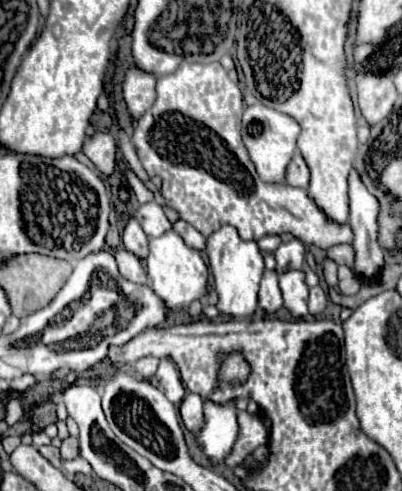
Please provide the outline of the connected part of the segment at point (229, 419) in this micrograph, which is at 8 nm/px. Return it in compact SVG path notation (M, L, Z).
M203 401L205 405L205 427L197 437L201 451L211 459L211 463L221 463L223 457L231 451L231 445L237 439L237 407L235 403L215 405L211 401Z

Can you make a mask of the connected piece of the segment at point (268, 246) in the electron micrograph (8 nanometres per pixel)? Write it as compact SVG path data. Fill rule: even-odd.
M268 235L260 239L257 243L261 251L273 253L281 244L281 237L279 235Z

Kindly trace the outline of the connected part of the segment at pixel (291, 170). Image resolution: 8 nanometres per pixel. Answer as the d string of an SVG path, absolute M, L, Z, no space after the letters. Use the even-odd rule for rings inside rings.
M299 151L295 153L293 161L289 163L287 167L287 185L291 187L301 187L301 189L307 189L307 183L311 179L311 173L309 173L309 167L303 159L303 155L299 155Z

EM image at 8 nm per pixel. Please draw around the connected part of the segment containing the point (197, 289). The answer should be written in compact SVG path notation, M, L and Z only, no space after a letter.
M173 229L163 233L161 237L149 239L149 255L145 259L147 275L151 281L151 289L165 301L165 305L173 311L183 311L193 299L199 299L205 295L207 285L207 265L197 249L191 249L185 245L181 235L177 235Z

